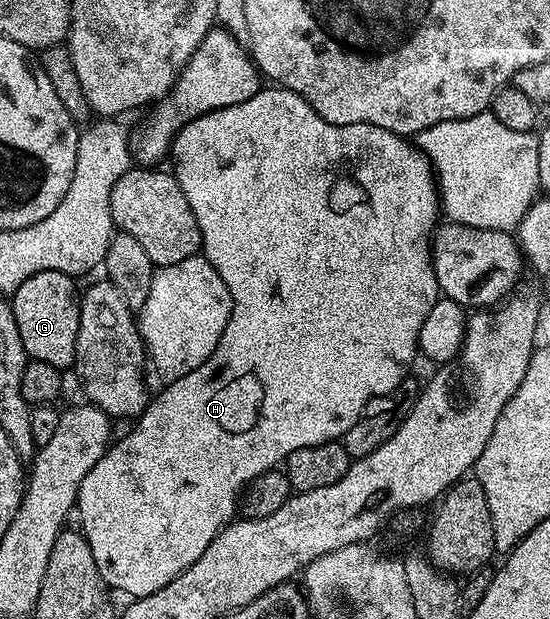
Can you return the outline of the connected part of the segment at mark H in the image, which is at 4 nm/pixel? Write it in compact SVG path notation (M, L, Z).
M268 88L258 90L255 96L251 96L251 100L243 100L234 106L224 106L222 110L212 110L198 118L190 118L178 130L177 137L173 139L172 173L177 175L177 183L179 188L183 188L183 196L187 196L187 204L191 204L191 212L195 212L195 220L199 224L199 232L201 233L203 257L211 263L215 272L219 272L223 284L227 284L227 288L231 292L233 315L227 320L227 328L223 328L223 336L219 336L219 344L215 348L215 352L211 352L211 356L207 360L203 360L203 364L199 364L199 368L195 368L195 372L187 372L187 376L172 379L166 385L169 387L158 398L156 395L145 407L141 417L132 423L133 431L130 434L123 435L121 439L118 437L105 451L105 454L99 460L99 464L95 464L95 468L91 468L91 472L87 472L87 476L83 476L83 484L77 493L76 504L79 514L81 510L80 529L84 533L87 544L91 544L91 552L95 552L95 568L99 568L99 576L103 576L106 586L113 592L122 590L123 593L129 594L130 599L142 598L151 592L159 592L159 588L171 584L171 580L175 580L175 576L179 576L184 570L191 568L191 564L195 564L195 560L199 560L199 556L203 556L203 552L207 552L207 544L211 544L211 540L215 540L217 533L224 526L228 526L230 522L234 521L233 498L240 499L249 483L256 480L260 474L280 467L285 459L291 456L291 452L295 452L299 448L311 448L319 445L322 441L335 442L344 439L345 433L365 414L365 406L372 398L392 395L395 387L404 378L410 377L409 365L412 364L413 357L416 359L419 354L417 348L419 328L423 324L427 312L431 312L431 308L436 304L439 297L435 272L433 271L430 242L431 235L439 222L439 219L437 219L437 214L439 218L439 191L437 179L433 173L433 165L426 158L425 153L414 145L408 137L395 132L387 132L387 128L375 128L375 124L343 124L342 126L331 124L319 117L295 92L284 88L269 89L273 90L268 90Z

